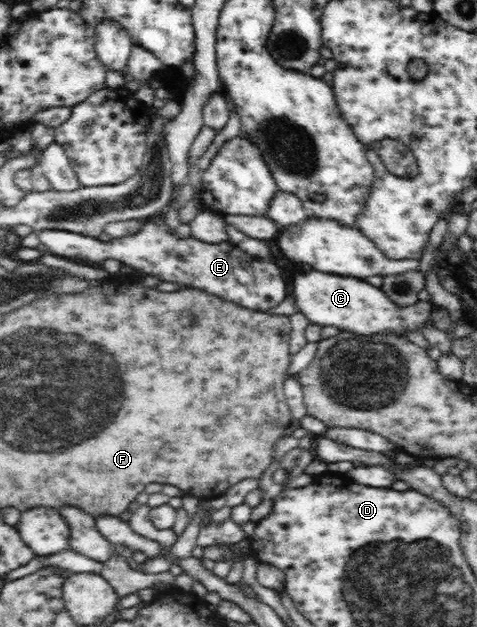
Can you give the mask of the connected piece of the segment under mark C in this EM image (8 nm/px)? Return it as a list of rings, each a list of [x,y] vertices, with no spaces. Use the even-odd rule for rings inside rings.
[[[306,272],[294,276],[293,292],[295,305],[311,323],[319,326],[335,326],[339,331],[348,331],[364,337],[396,335],[406,338],[407,333],[421,330],[430,320],[431,301],[418,300],[412,306],[395,305],[380,287],[368,284],[364,279],[344,278],[336,274]]]

